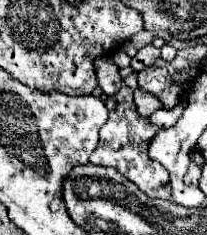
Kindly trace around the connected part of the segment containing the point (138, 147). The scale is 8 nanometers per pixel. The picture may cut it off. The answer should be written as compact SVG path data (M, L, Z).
M124 84L116 94L112 94L106 100L106 108L110 112L110 118L100 128L98 148L90 156L92 164L98 164L98 166L112 166L114 164L114 168L118 172L122 172L128 180L132 180L144 194L148 194L150 198L168 200L172 194L168 172L164 172L164 168L160 168L160 164L152 164L152 160L148 160L148 154L146 154L148 140L152 140L152 136L158 130L150 126L148 118L144 118L136 112L136 104L132 100L132 90Z

